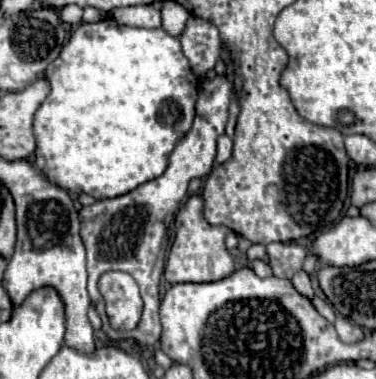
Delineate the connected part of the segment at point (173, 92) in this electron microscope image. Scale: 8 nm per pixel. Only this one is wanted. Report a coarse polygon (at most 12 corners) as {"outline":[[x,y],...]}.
{"outline":[[105,17],[45,69],[35,165],[125,195],[167,169],[199,79]]}

